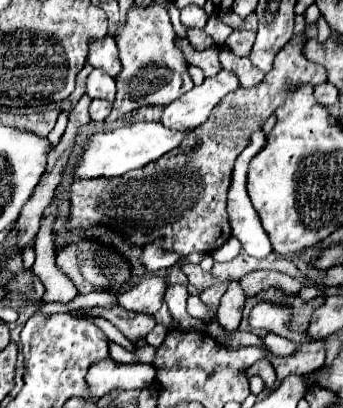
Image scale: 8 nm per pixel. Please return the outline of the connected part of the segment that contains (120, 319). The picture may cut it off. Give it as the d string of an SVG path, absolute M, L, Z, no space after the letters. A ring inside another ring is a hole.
M95 306L95 308L83 308L85 316L95 316L95 318L105 318L109 320L125 338L133 342L133 338L143 340L147 332L157 324L151 316L147 314L129 314L127 310L121 310L119 306Z

